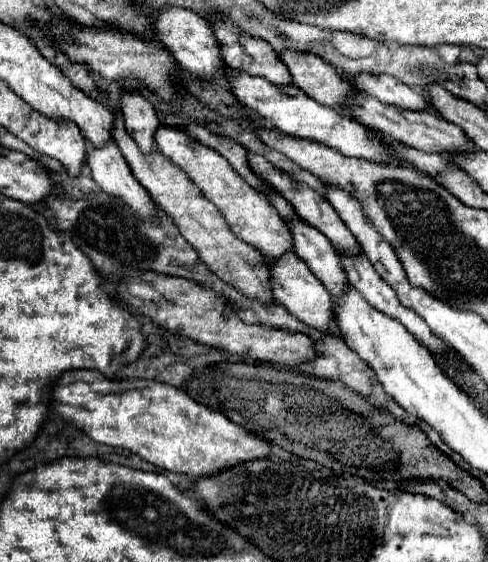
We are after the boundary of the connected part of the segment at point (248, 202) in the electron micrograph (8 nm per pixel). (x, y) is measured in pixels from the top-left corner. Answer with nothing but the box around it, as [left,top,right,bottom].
[155,127,293,261]

